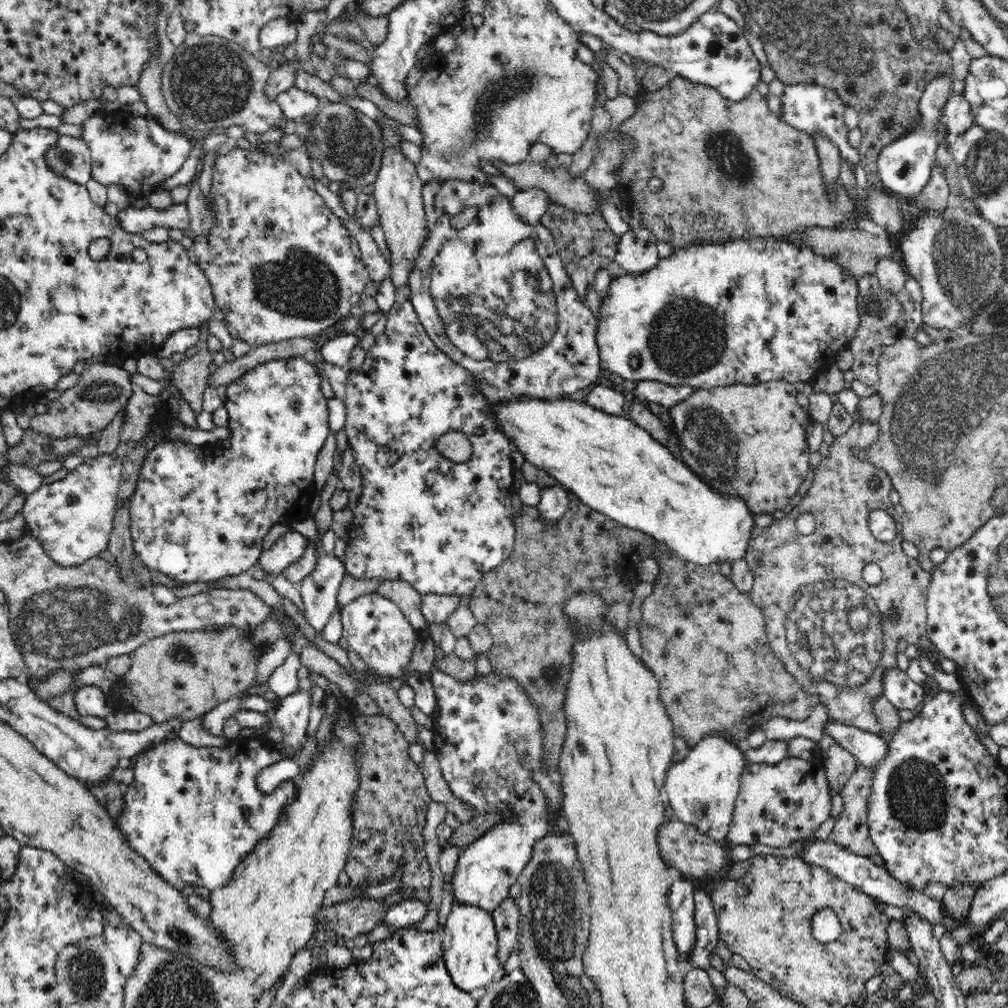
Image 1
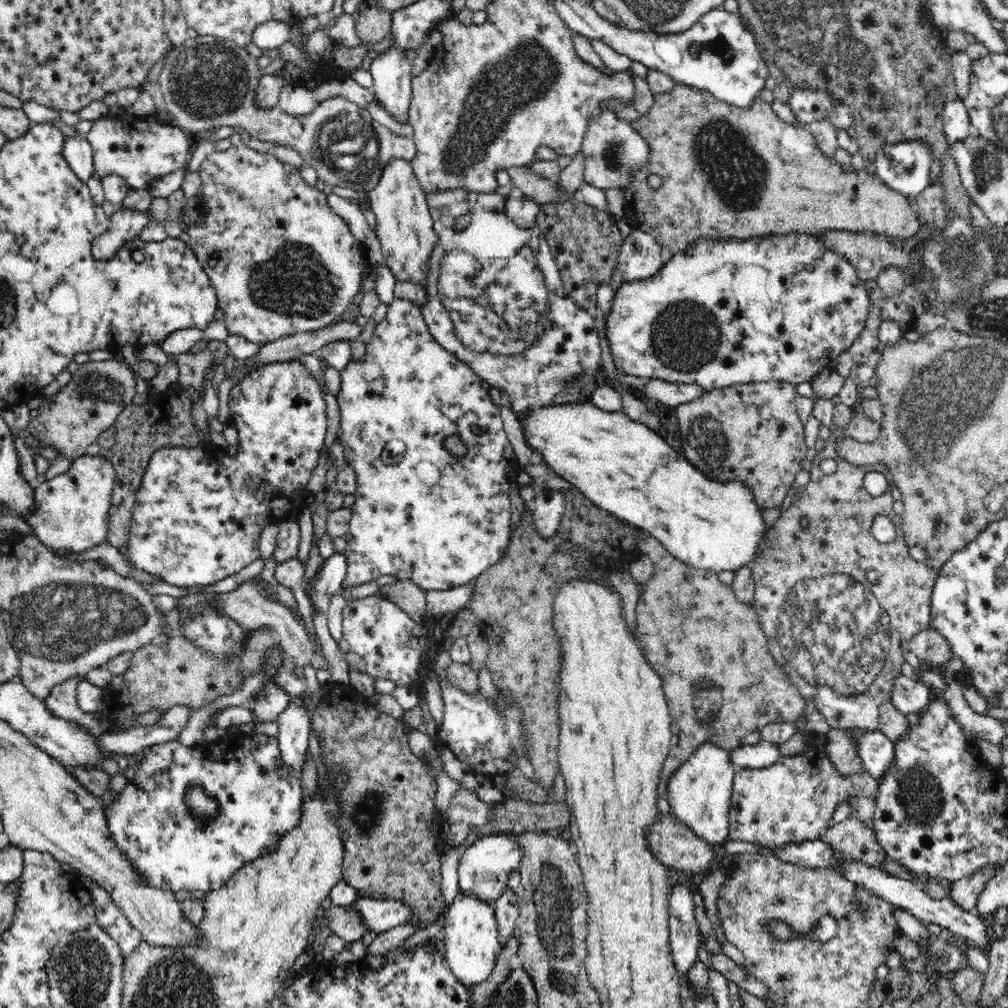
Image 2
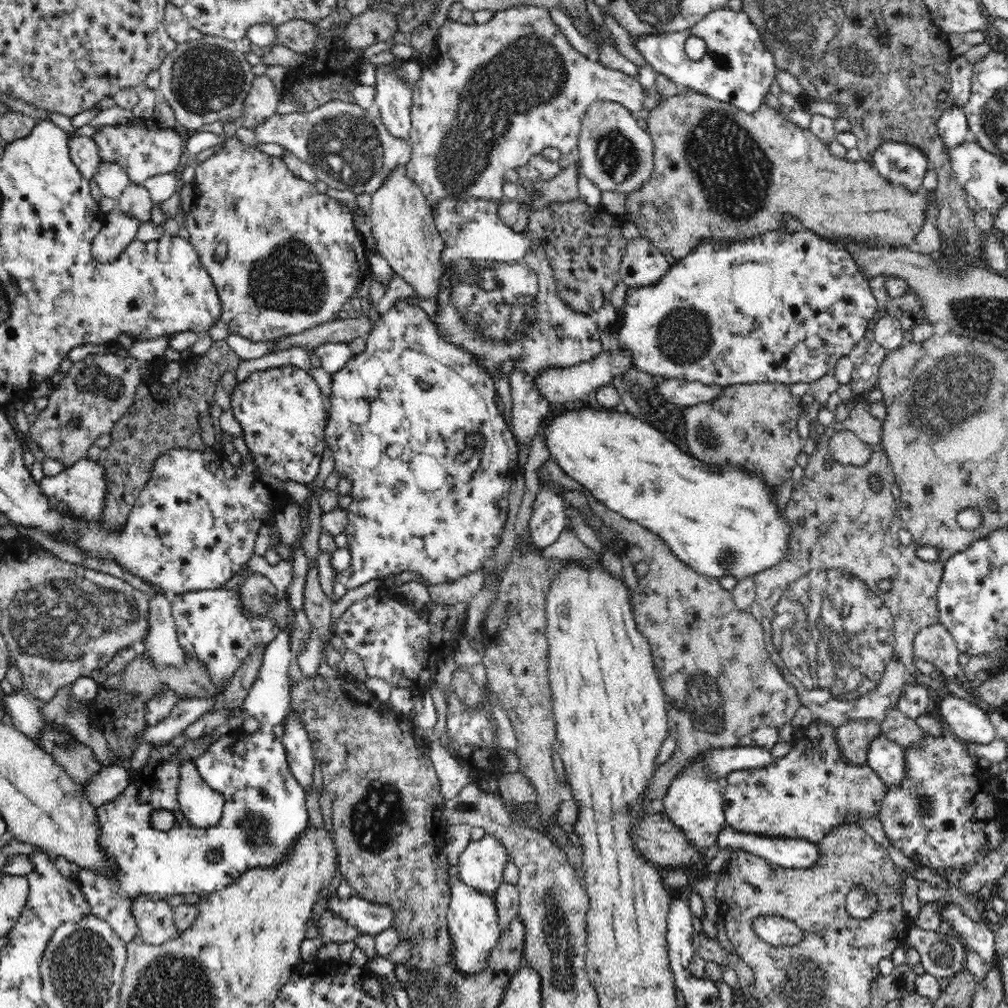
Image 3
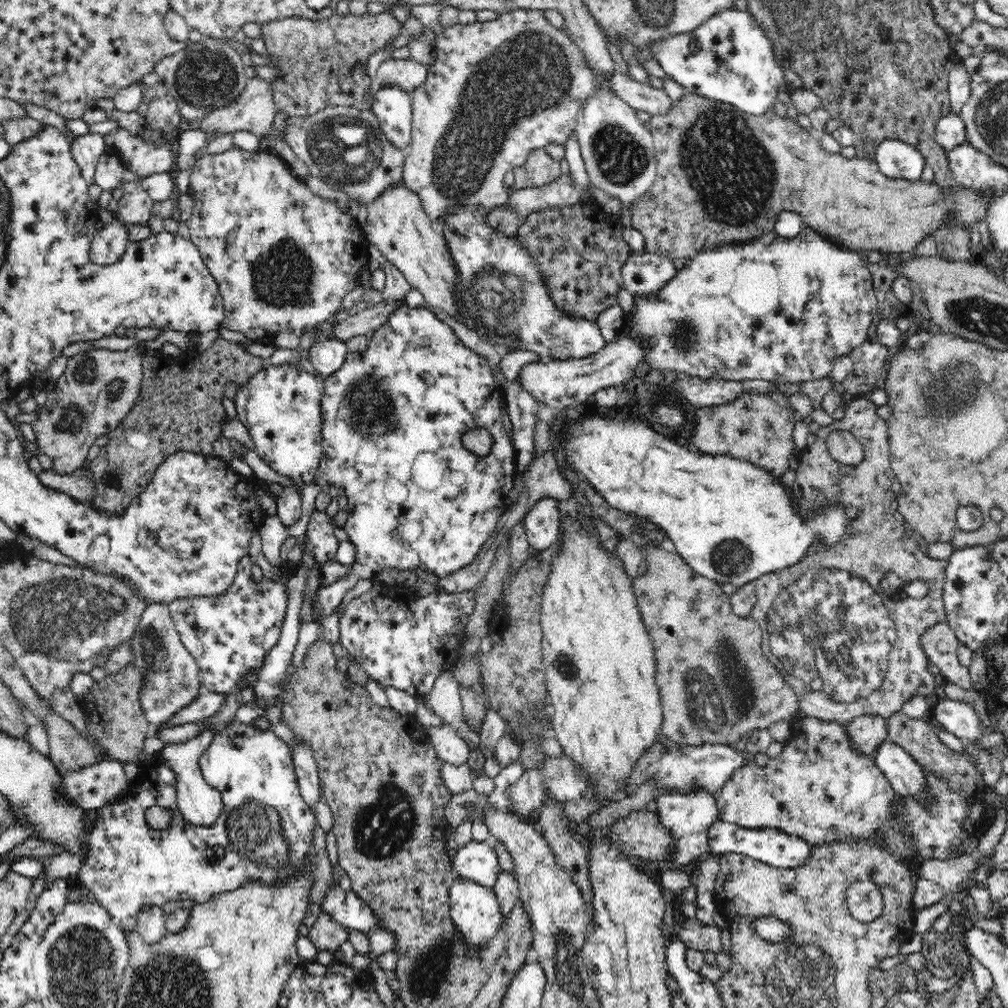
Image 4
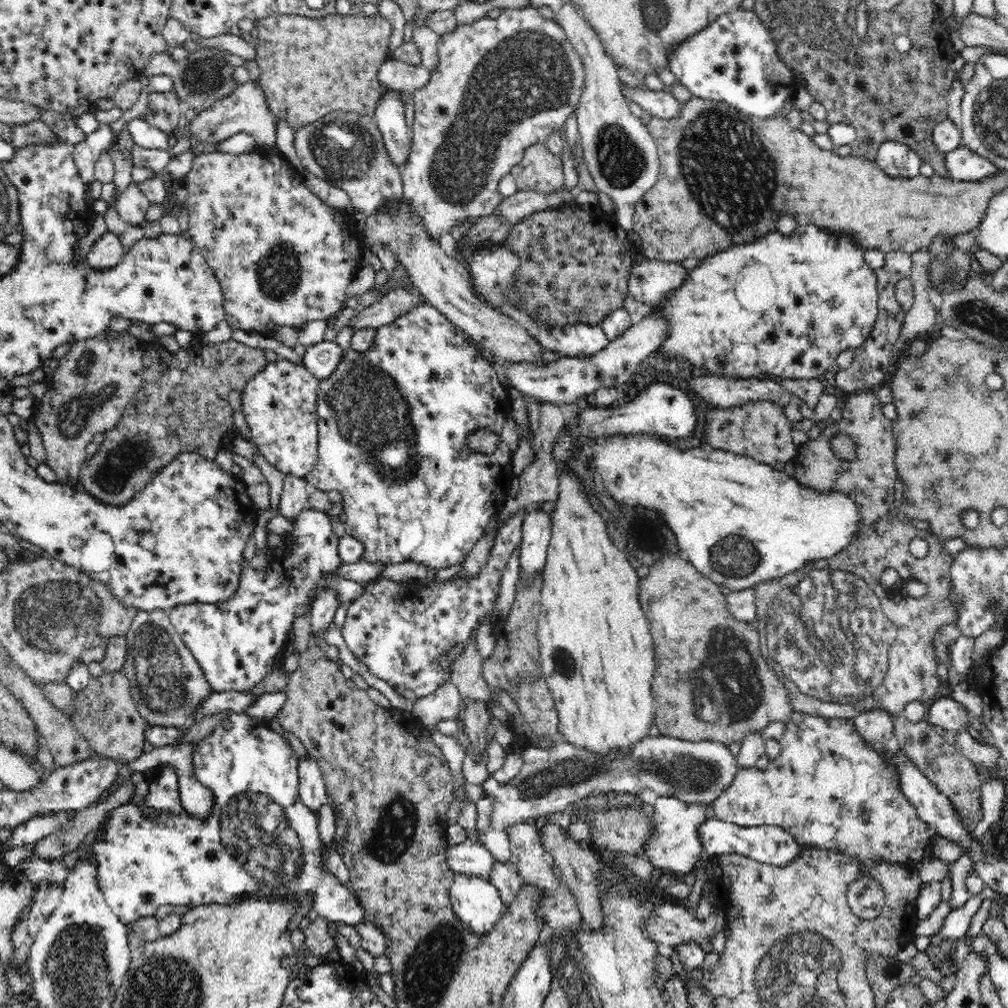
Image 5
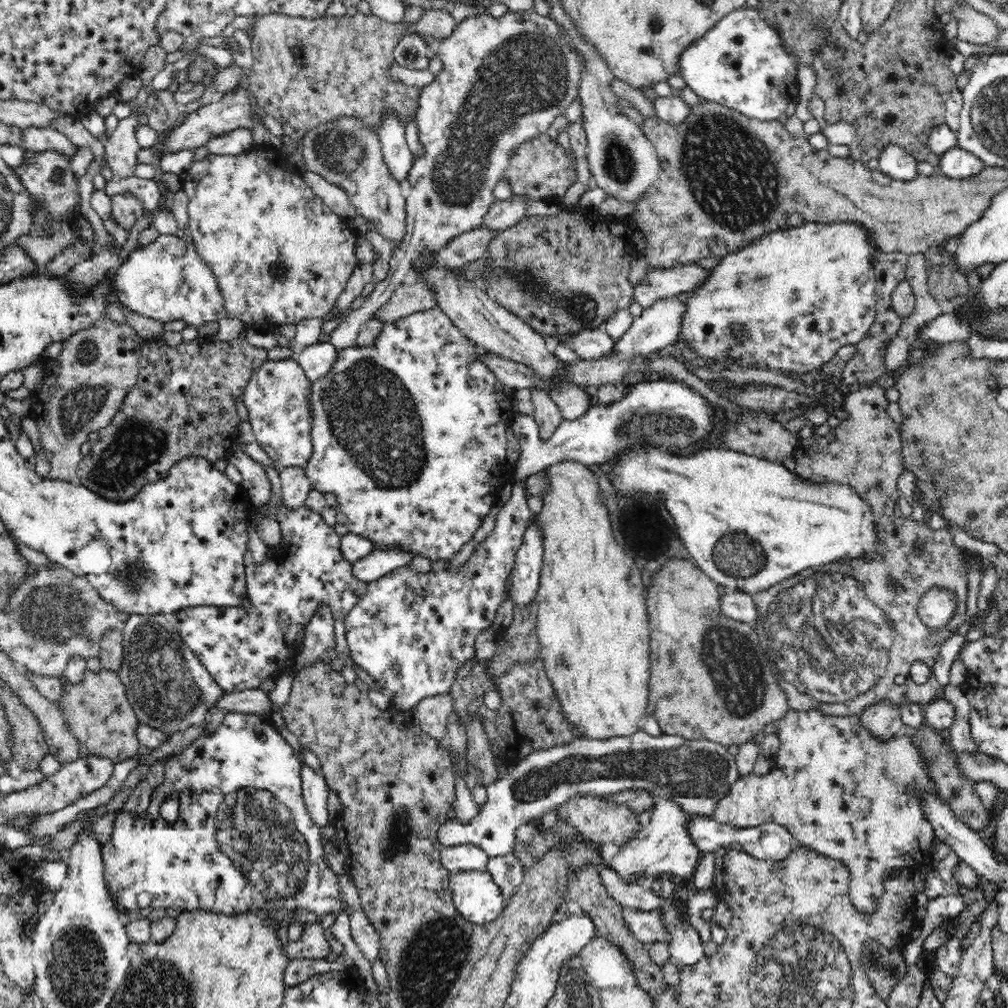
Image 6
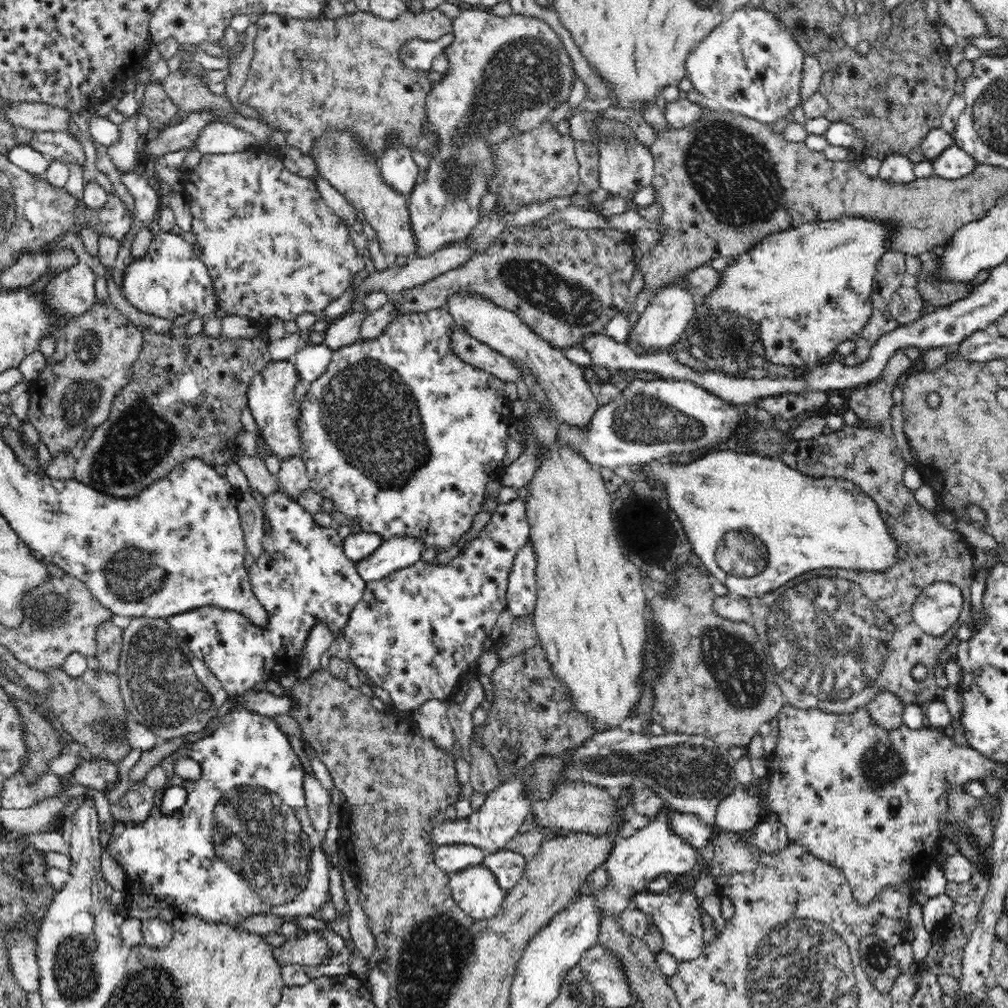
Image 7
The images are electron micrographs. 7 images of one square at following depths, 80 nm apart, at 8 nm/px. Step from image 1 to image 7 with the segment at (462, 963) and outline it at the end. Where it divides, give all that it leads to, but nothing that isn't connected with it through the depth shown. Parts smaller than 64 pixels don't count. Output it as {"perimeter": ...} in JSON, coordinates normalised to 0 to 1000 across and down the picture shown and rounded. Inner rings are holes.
{"perimeter":[[[479,856],[445,868],[445,881],[452,897],[468,912],[488,912],[496,906],[502,884]]]}

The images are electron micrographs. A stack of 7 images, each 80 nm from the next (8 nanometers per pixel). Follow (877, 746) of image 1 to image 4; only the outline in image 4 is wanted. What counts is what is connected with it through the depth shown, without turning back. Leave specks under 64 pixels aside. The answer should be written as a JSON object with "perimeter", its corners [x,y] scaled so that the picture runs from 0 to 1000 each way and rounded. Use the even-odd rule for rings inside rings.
{"perimeter":[[[883,734],[875,735],[875,738],[872,738],[867,746],[867,753],[869,760],[872,760],[872,763],[877,766],[877,771],[879,771],[881,777],[885,778],[885,783],[891,790],[906,790],[910,794],[918,796],[918,798],[923,796],[923,787],[919,785],[921,777],[919,777],[919,771],[917,771],[913,758],[895,741]]]}

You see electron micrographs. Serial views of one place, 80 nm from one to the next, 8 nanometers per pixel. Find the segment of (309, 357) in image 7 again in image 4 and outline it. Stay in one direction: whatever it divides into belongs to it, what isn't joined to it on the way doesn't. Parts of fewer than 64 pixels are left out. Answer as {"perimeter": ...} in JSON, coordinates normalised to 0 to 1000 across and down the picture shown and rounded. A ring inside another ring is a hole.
{"perimeter":[[[332,336],[317,337],[306,348],[310,363],[321,374],[332,371],[349,354],[342,339]]]}

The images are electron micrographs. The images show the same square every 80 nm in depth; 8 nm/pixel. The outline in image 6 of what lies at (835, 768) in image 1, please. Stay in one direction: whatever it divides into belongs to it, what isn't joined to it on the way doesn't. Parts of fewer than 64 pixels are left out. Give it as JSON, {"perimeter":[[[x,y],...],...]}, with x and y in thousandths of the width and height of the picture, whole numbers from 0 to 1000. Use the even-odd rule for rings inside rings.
{"perimeter":[[[884,694],[872,695],[859,701],[852,712],[855,713],[855,719],[870,732],[883,733],[887,729],[903,726],[902,720],[895,716],[893,702]]]}

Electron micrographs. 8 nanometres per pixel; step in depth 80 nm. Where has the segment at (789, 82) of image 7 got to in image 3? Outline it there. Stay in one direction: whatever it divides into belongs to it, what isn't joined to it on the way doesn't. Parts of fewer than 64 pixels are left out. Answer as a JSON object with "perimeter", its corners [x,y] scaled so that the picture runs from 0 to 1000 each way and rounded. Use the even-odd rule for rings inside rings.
{"perimeter":[[[716,8],[702,13],[700,17],[692,21],[686,29],[674,33],[659,33],[651,36],[630,37],[631,48],[637,54],[637,58],[645,63],[651,72],[665,76],[677,88],[685,88],[701,97],[708,97],[713,101],[722,102],[732,106],[742,113],[752,111],[757,103],[762,100],[764,84],[769,81],[772,66],[769,64],[769,57],[761,49],[757,42],[752,27],[745,18],[737,11],[726,11]],[[685,36],[696,38],[700,43],[700,52],[693,60],[687,60],[679,51],[679,43]]]}

